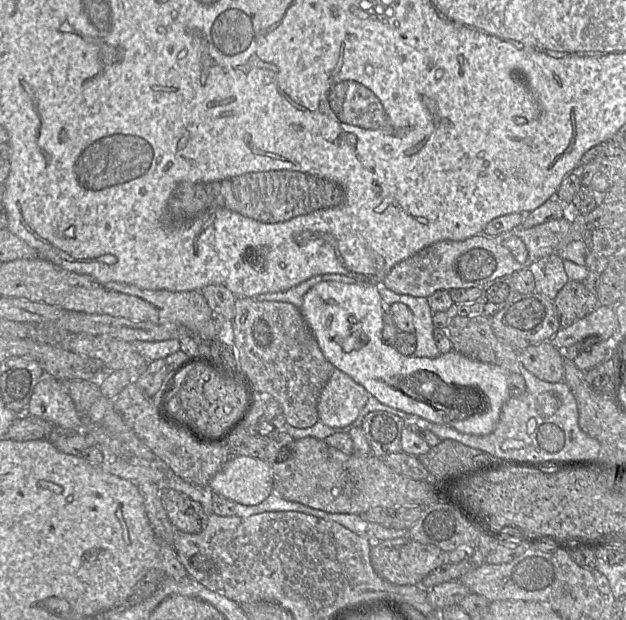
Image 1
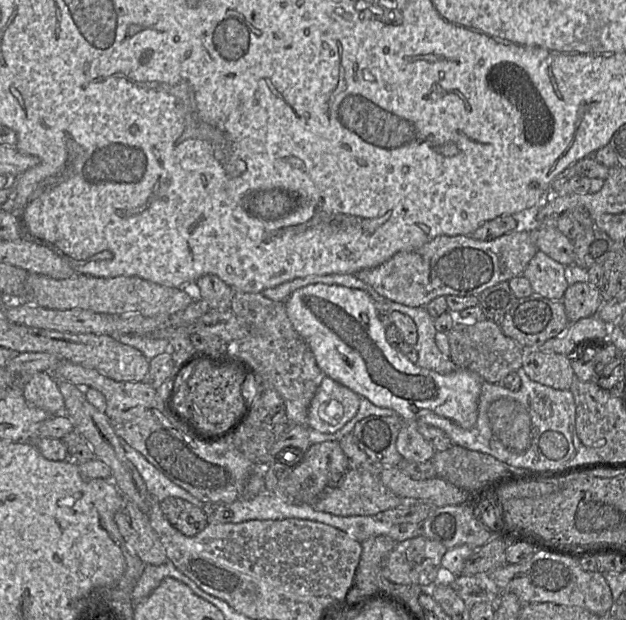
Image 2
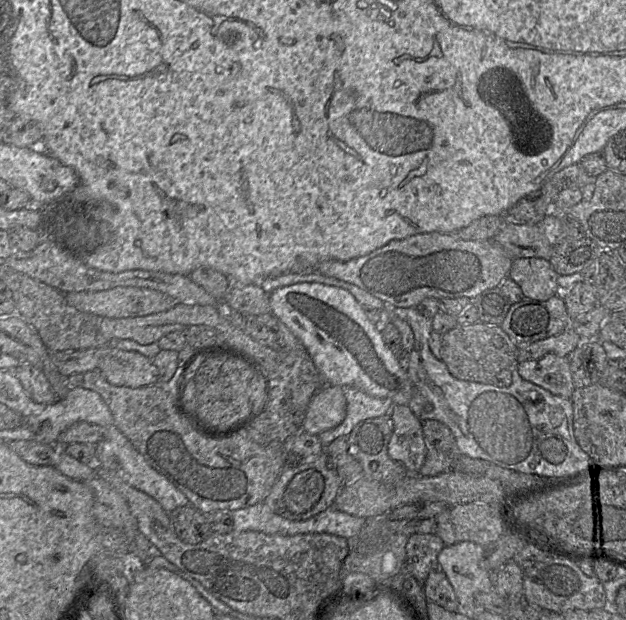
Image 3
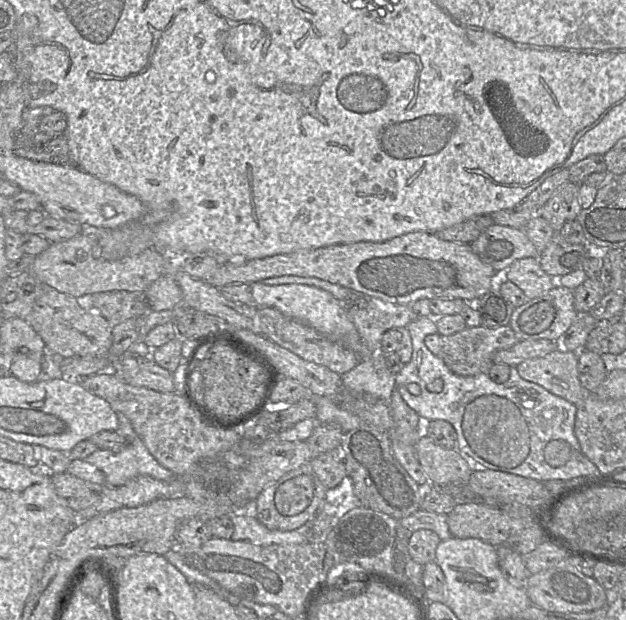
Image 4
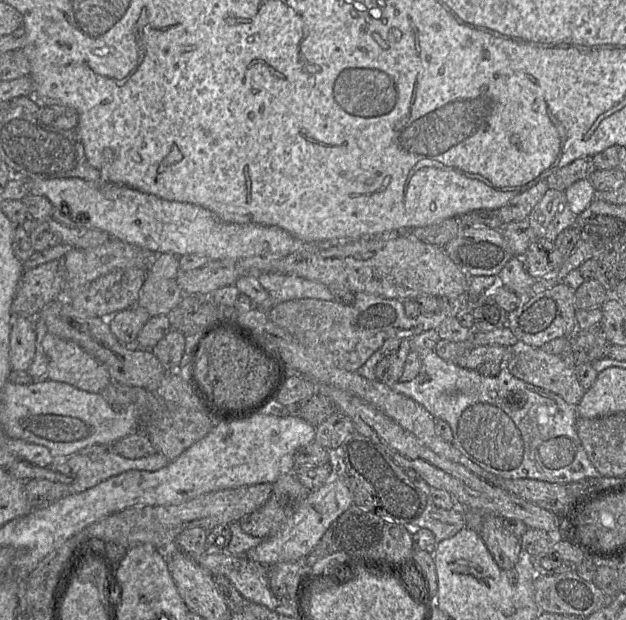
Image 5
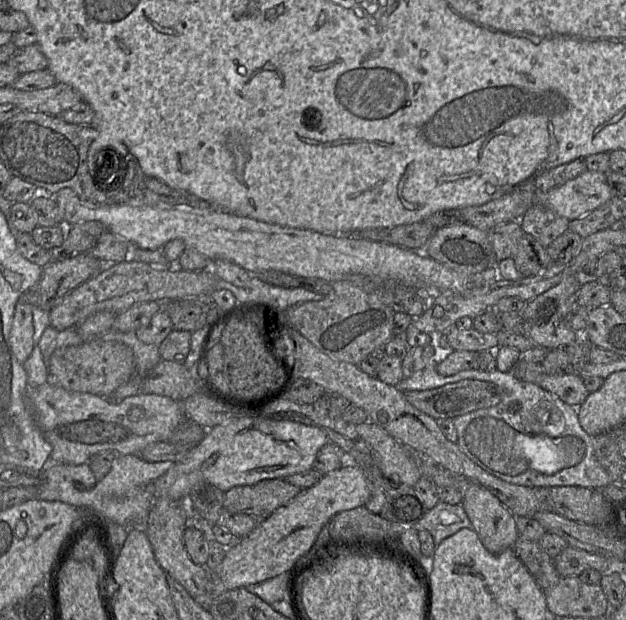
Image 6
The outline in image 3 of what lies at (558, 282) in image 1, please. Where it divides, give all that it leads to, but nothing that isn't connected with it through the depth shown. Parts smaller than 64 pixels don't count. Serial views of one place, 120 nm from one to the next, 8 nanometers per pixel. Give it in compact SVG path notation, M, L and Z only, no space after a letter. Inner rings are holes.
M538 257L513 259L508 273L508 278L520 286L524 298L544 301L561 293L558 277L550 262Z

